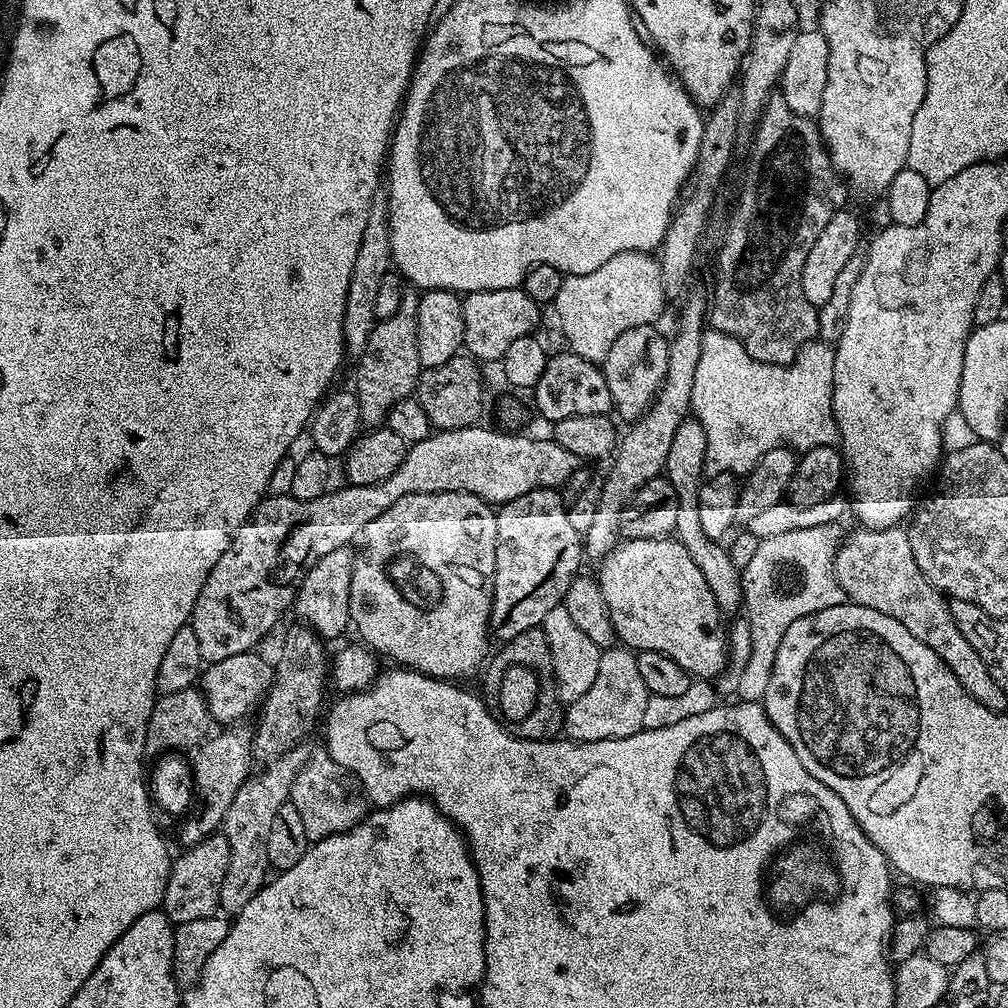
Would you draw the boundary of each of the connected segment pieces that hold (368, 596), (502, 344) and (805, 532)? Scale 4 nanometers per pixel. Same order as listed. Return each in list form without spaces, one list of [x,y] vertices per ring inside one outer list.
[[[439,492],[438,494],[406,494],[406,498],[398,498],[398,502],[394,502],[394,506],[390,506],[390,510],[386,510],[378,518],[374,518],[364,528],[362,539],[359,541],[360,549],[355,549],[352,558],[352,573],[350,574],[350,624],[356,632],[361,636],[359,639],[363,641],[367,647],[371,648],[373,653],[379,654],[381,657],[389,656],[392,662],[397,665],[410,668],[413,672],[421,672],[423,676],[432,676],[435,680],[447,680],[449,682],[463,681],[463,676],[468,676],[476,667],[485,663],[488,652],[488,640],[490,641],[490,621],[492,619],[492,583],[494,582],[494,570],[496,569],[496,539],[498,538],[498,526],[496,525],[496,514],[493,505],[487,504],[486,501],[480,500],[476,496],[471,496],[465,492]]]
[[[523,287],[506,290],[470,292],[462,300],[462,326],[464,327],[463,351],[477,362],[503,361],[506,346],[517,338],[533,335],[540,324],[541,305],[526,295]]]
[[[828,523],[812,528],[789,530],[776,536],[763,538],[747,566],[741,571],[744,612],[750,624],[750,656],[742,670],[735,695],[744,702],[763,701],[766,686],[770,686],[770,670],[774,670],[774,657],[786,629],[798,618],[812,616],[845,603],[846,597],[835,574],[836,552],[843,543],[844,530],[839,523]]]

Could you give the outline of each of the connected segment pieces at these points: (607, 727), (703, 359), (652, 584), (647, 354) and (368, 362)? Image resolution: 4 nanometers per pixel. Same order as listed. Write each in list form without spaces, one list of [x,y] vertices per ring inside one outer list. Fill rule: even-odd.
[[[624,646],[603,649],[598,675],[590,690],[564,709],[563,735],[578,744],[626,738],[643,729],[643,715],[649,698],[646,682],[638,675],[637,653]]]
[[[705,331],[698,370],[694,370],[692,407],[695,420],[706,434],[705,477],[731,472],[737,478],[747,477],[770,450],[785,446],[803,454],[818,446],[840,444],[840,431],[832,413],[832,379],[834,378],[833,345],[813,342],[802,346],[792,364],[763,364],[750,356],[730,334]]]
[[[675,538],[625,539],[599,561],[598,579],[617,641],[629,649],[666,654],[696,680],[715,681],[729,659],[729,633],[702,570]]]
[[[647,324],[625,330],[614,346],[610,346],[610,354],[604,359],[602,367],[606,386],[610,386],[615,415],[620,415],[625,422],[638,419],[652,405],[666,378],[669,337],[663,336],[658,329],[656,324]]]
[[[405,290],[402,302],[398,302],[398,310],[390,314],[390,318],[376,321],[364,353],[358,358],[360,369],[356,372],[354,391],[360,398],[360,418],[365,425],[383,425],[389,412],[416,391],[416,380],[422,371],[416,337],[419,301],[420,296],[415,291]]]

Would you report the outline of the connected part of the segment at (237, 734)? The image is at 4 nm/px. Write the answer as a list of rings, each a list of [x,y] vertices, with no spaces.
[[[244,726],[225,727],[217,736],[209,735],[195,749],[196,757],[190,760],[195,796],[191,808],[179,821],[181,845],[191,846],[213,835],[223,825],[226,810],[230,810],[230,802],[234,802],[234,794],[238,794],[248,777],[253,775],[254,732],[251,727],[240,727]]]

